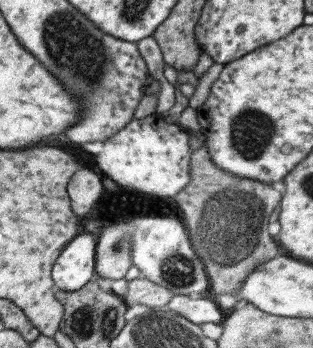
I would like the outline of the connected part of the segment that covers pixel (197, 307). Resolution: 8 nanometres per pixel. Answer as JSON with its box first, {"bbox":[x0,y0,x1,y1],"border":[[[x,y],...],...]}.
{"bbox":[166,294,227,325],"border":[[[177,294],[170,299],[166,308],[175,310],[190,322],[199,325],[206,324],[206,322],[222,323],[227,314],[227,311],[215,303],[214,297],[207,295]]]}

